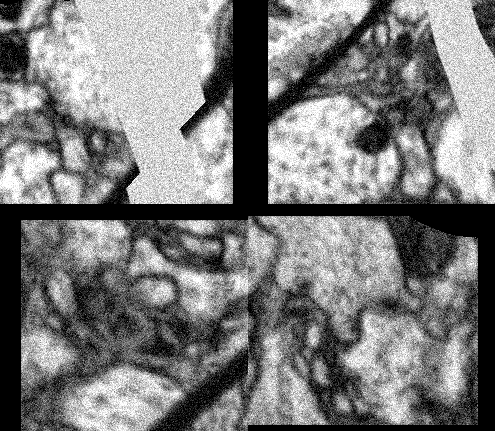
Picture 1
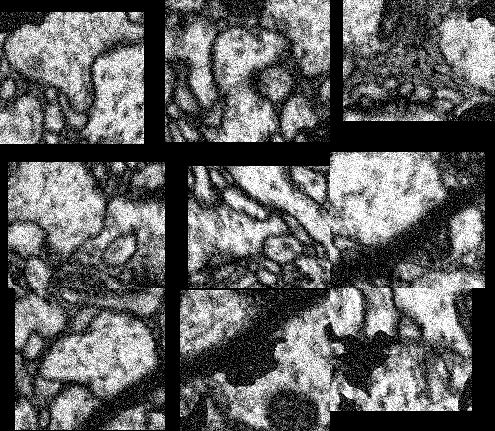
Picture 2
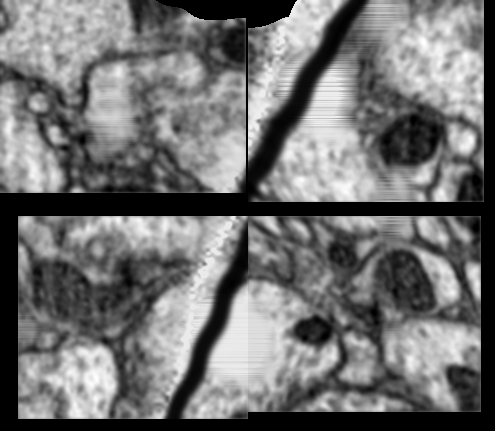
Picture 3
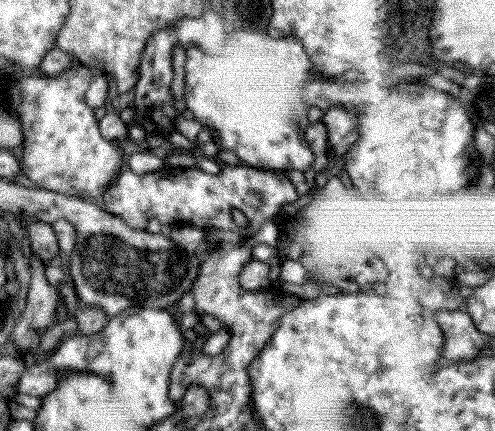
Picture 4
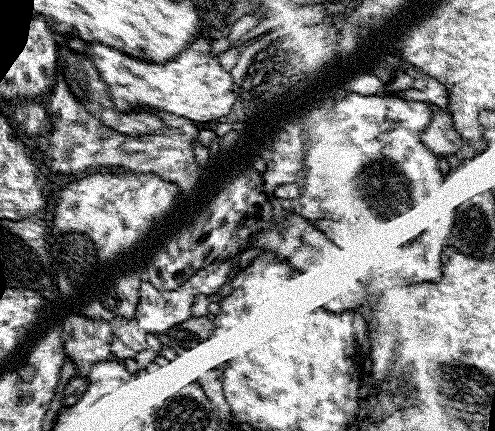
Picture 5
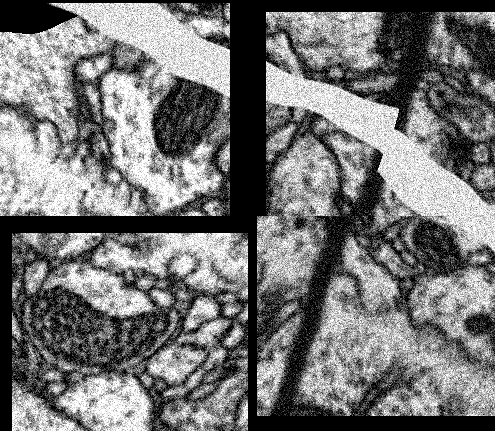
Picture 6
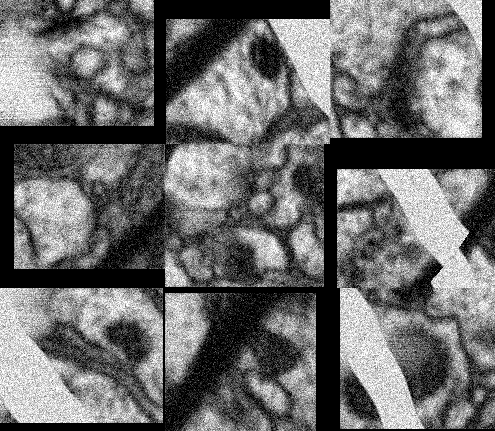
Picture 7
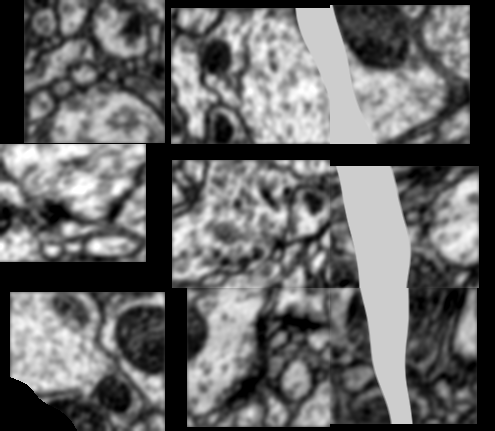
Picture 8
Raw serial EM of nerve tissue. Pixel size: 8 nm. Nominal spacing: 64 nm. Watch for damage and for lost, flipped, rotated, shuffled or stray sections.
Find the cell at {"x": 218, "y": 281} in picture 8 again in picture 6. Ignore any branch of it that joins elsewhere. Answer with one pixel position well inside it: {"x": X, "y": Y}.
{"x": 214, "y": 208}

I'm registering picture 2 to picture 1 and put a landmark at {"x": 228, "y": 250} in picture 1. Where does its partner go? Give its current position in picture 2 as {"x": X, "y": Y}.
{"x": 200, "y": 186}

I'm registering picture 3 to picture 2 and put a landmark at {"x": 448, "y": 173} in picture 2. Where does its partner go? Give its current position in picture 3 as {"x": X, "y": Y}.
{"x": 377, "y": 161}

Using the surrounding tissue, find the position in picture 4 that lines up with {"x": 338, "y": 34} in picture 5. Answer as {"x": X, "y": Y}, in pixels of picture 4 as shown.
{"x": 76, "y": 200}

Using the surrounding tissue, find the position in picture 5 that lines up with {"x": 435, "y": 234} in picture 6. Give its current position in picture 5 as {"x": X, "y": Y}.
{"x": 191, "y": 426}

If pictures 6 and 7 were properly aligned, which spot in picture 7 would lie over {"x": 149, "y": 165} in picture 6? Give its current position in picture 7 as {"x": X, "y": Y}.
{"x": 474, "y": 124}

